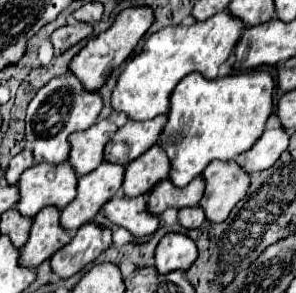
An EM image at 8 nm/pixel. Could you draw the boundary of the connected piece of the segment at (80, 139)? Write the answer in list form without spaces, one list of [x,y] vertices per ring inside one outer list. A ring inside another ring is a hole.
[[[102,119],[94,123],[90,129],[70,135],[72,151],[68,161],[72,163],[74,169],[78,169],[78,175],[90,173],[104,161],[104,147],[116,131],[116,123],[112,123],[110,119]]]

